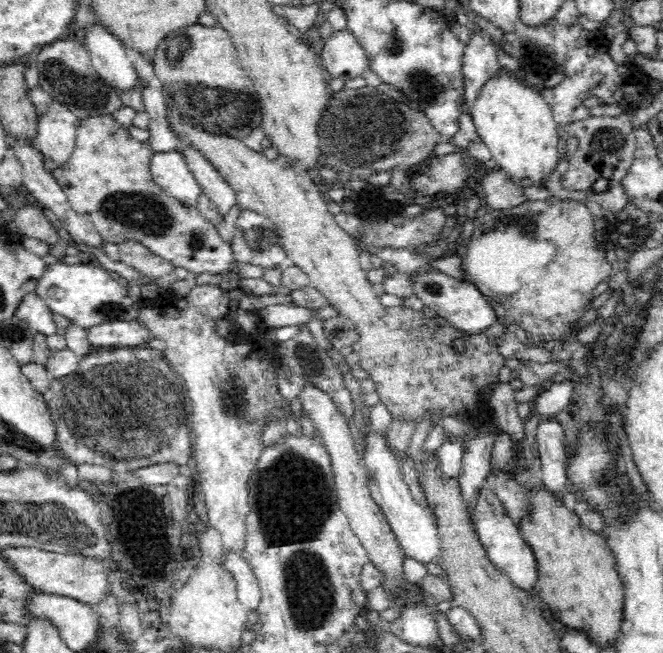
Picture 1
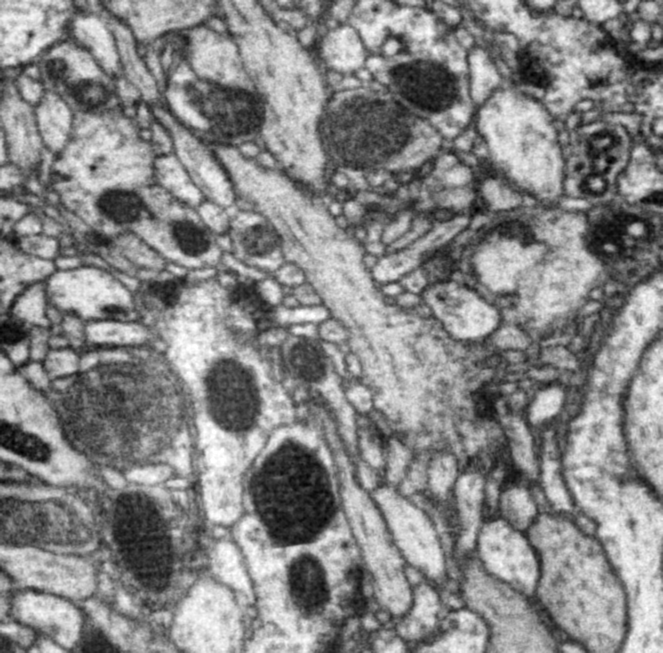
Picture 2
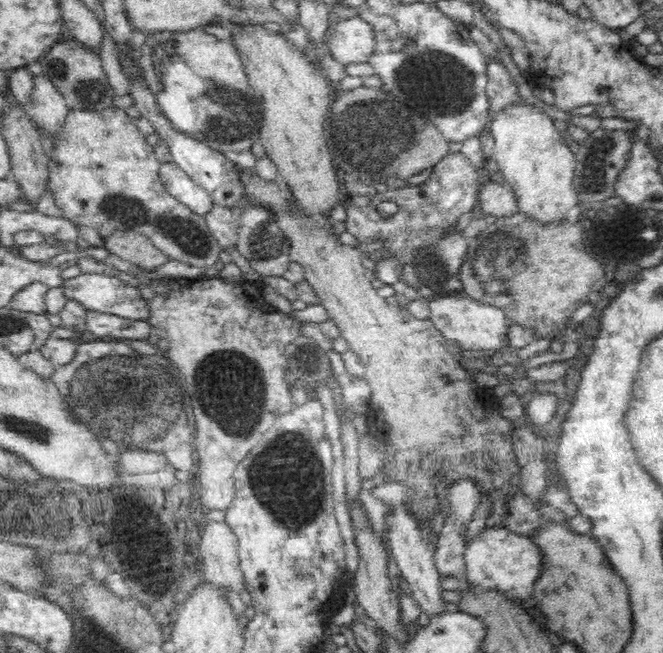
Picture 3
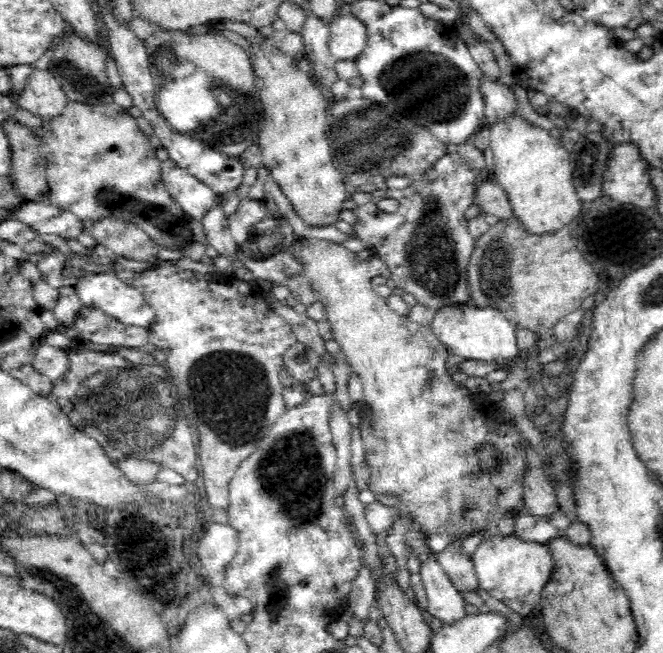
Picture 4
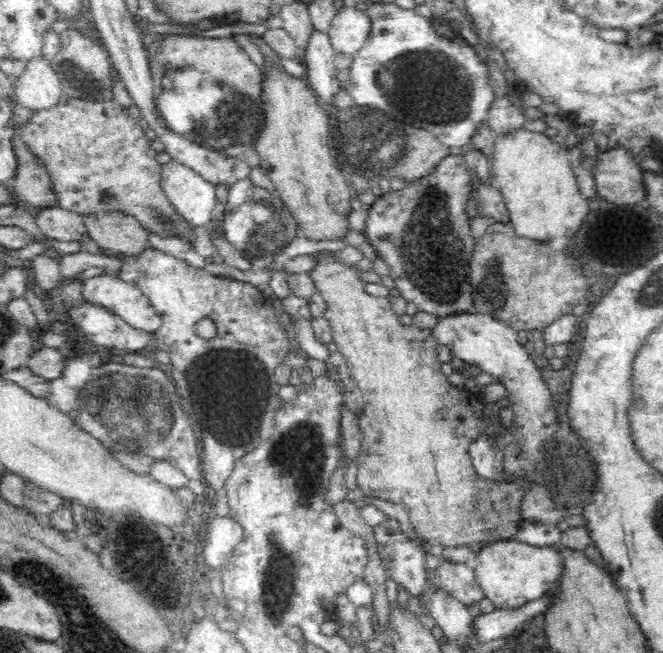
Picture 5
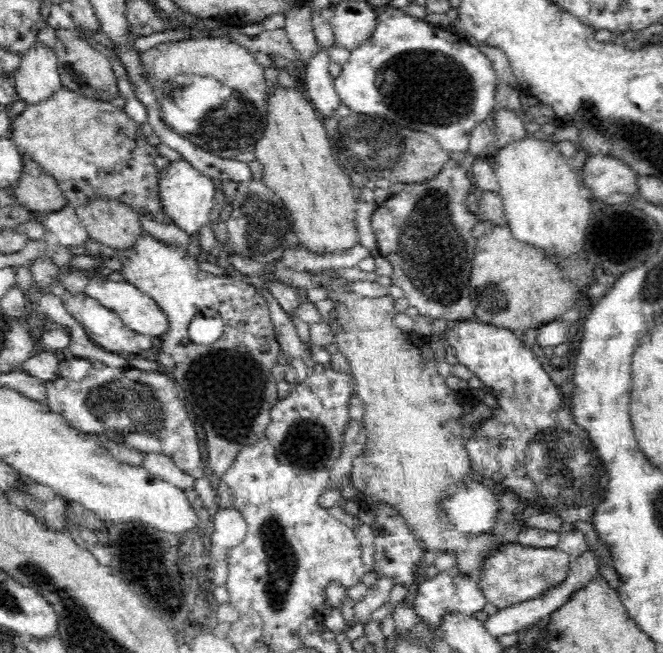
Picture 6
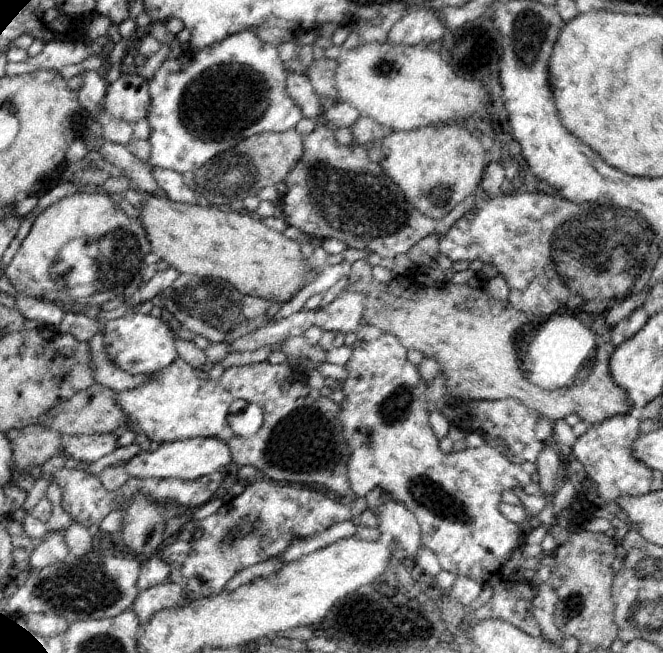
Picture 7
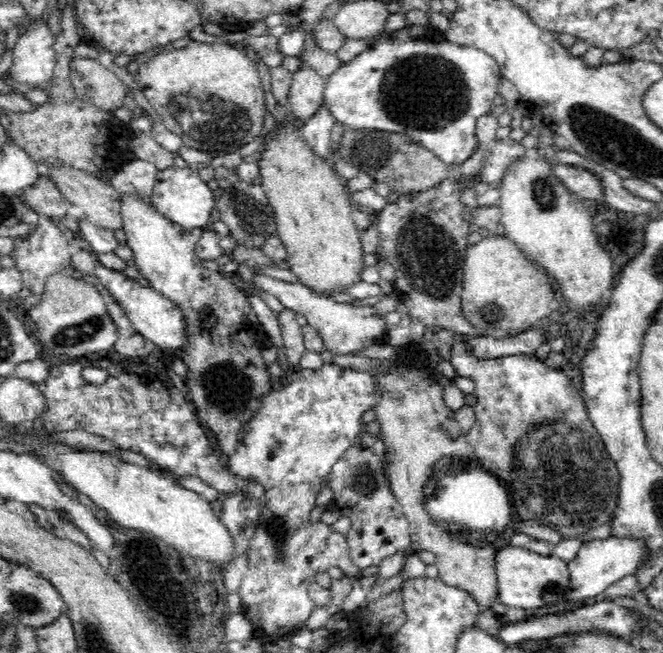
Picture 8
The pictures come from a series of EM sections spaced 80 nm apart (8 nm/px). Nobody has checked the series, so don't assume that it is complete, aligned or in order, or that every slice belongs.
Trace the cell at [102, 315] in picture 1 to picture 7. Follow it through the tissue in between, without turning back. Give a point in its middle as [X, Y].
[193, 458]

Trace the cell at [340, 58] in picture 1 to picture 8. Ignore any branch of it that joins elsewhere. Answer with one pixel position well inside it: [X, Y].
[364, 19]

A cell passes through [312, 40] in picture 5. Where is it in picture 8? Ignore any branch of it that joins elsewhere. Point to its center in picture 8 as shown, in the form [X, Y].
[317, 131]

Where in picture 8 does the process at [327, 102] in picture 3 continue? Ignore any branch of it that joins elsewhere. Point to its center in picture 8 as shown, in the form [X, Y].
[312, 213]

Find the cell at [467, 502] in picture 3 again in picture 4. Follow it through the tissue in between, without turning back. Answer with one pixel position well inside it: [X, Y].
[460, 568]

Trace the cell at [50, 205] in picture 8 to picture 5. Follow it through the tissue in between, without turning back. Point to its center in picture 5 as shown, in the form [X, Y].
[34, 188]

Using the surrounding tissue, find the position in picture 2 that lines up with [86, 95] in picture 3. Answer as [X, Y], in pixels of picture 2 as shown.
[87, 94]

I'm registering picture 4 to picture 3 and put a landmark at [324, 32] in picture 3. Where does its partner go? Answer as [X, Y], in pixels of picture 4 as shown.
[320, 34]

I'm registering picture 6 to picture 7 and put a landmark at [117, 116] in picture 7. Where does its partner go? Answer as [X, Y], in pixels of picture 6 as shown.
[334, 24]

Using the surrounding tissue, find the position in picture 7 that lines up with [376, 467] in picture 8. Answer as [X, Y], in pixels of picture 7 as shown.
[461, 384]

